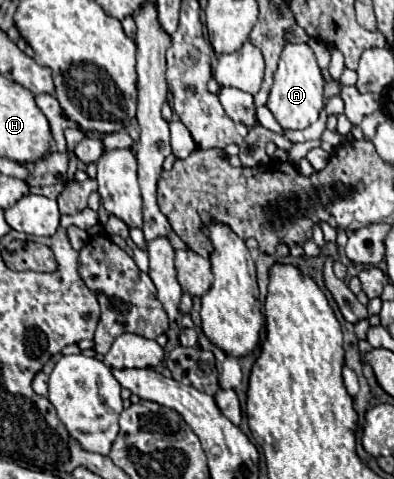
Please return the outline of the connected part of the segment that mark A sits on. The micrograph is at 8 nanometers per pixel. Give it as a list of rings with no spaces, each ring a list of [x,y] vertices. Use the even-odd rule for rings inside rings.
[[[306,43],[286,45],[282,49],[278,69],[274,73],[274,85],[270,89],[266,107],[272,111],[274,119],[282,125],[282,129],[306,129],[318,119],[324,107],[322,87],[324,87],[324,77],[320,73],[312,49]]]

